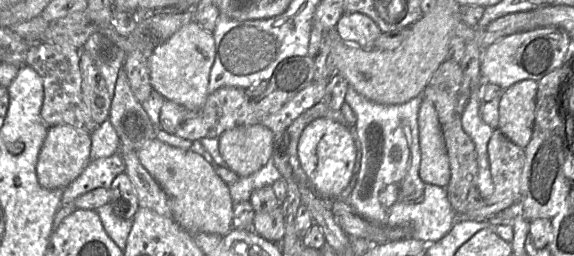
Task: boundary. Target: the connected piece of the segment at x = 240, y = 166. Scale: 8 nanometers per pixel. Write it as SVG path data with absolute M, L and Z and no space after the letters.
M261 124L237 126L218 138L219 152L226 167L239 177L261 169L272 156L273 132Z

